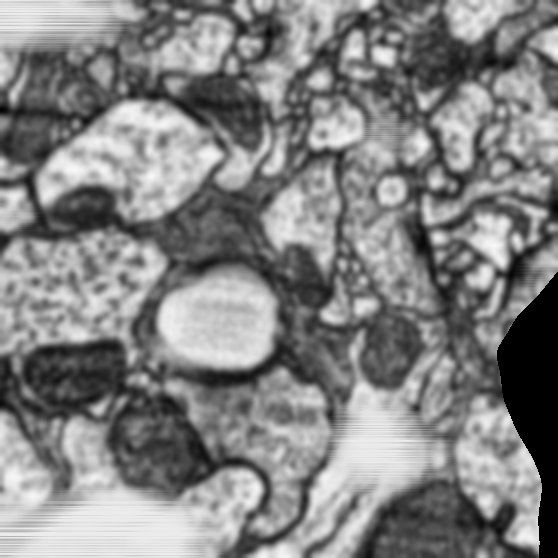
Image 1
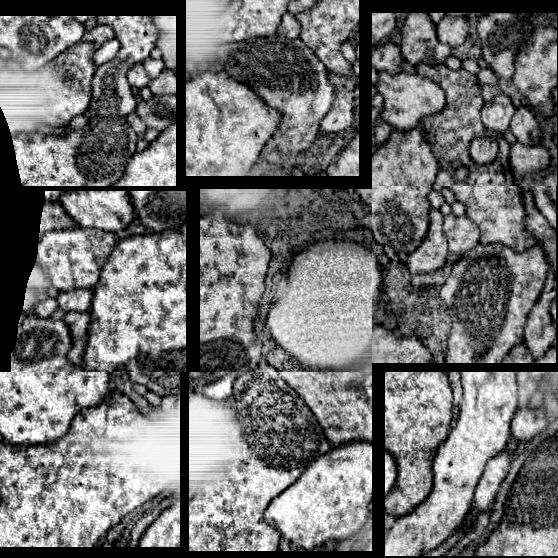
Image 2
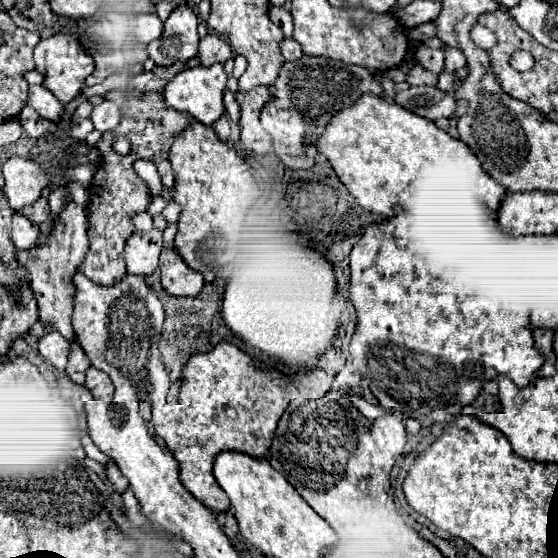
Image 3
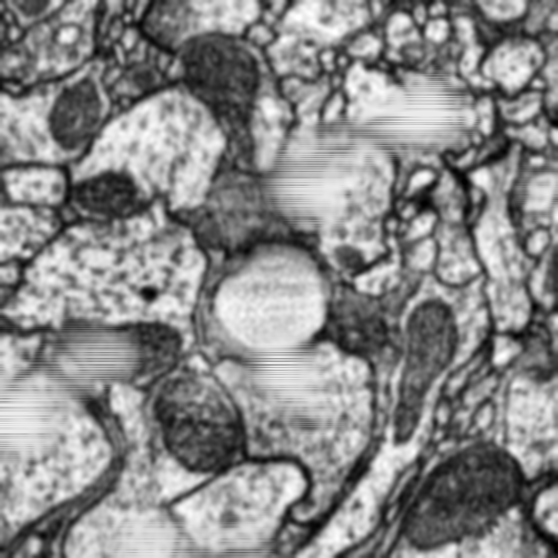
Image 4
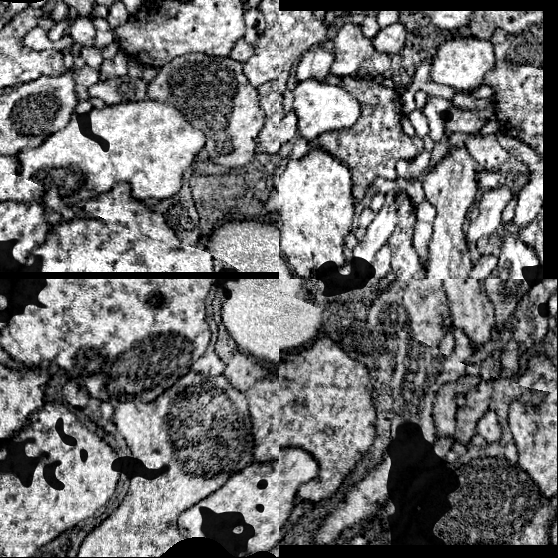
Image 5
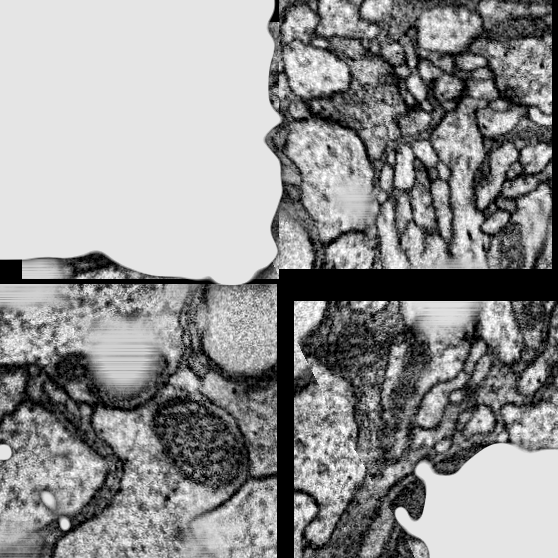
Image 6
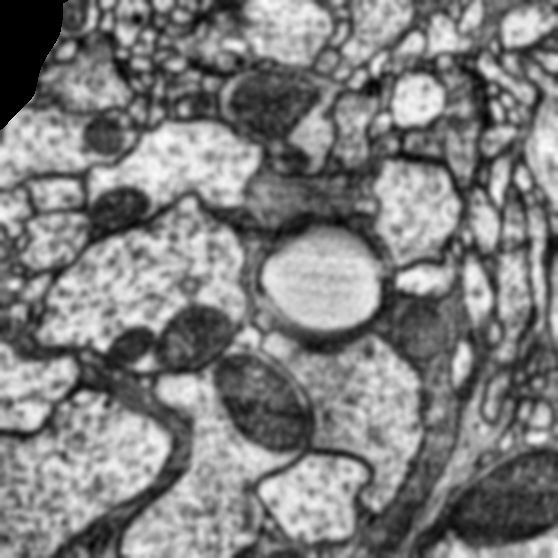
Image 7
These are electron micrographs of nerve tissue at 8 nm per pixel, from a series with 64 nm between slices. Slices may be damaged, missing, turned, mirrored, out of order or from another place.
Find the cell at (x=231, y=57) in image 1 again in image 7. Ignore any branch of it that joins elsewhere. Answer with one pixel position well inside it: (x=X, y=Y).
(x=329, y=59)

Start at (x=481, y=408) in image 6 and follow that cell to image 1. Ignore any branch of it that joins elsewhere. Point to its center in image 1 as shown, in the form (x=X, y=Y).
(x=438, y=459)

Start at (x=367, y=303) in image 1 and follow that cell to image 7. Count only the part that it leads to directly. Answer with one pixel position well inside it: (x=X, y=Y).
(x=484, y=219)

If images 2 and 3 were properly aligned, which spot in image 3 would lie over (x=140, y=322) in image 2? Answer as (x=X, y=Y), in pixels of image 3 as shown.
(x=476, y=329)

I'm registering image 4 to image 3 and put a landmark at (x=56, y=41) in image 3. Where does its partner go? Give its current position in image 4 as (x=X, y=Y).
(x=525, y=44)

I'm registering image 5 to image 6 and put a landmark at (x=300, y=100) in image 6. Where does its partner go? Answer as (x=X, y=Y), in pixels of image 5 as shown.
(x=300, y=142)

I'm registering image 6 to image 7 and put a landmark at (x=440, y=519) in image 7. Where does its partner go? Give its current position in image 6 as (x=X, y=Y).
(x=385, y=539)

